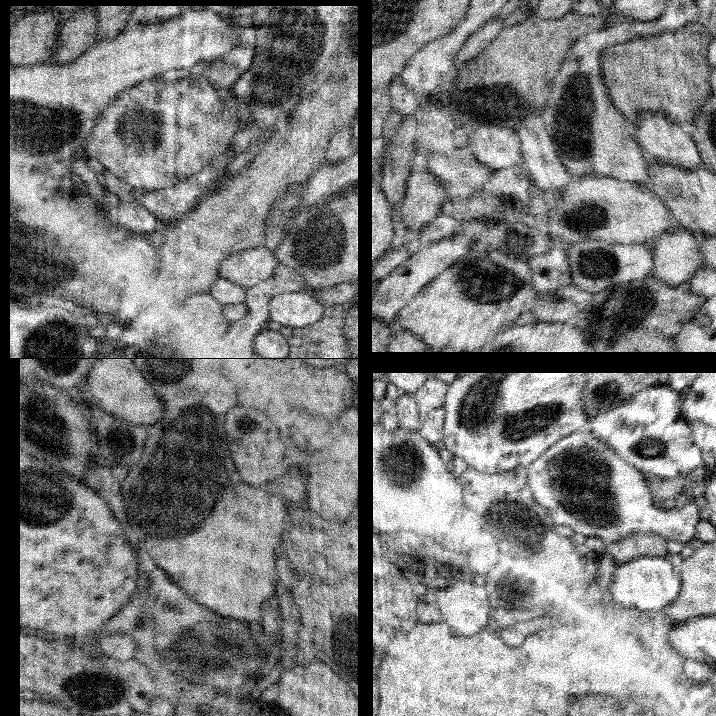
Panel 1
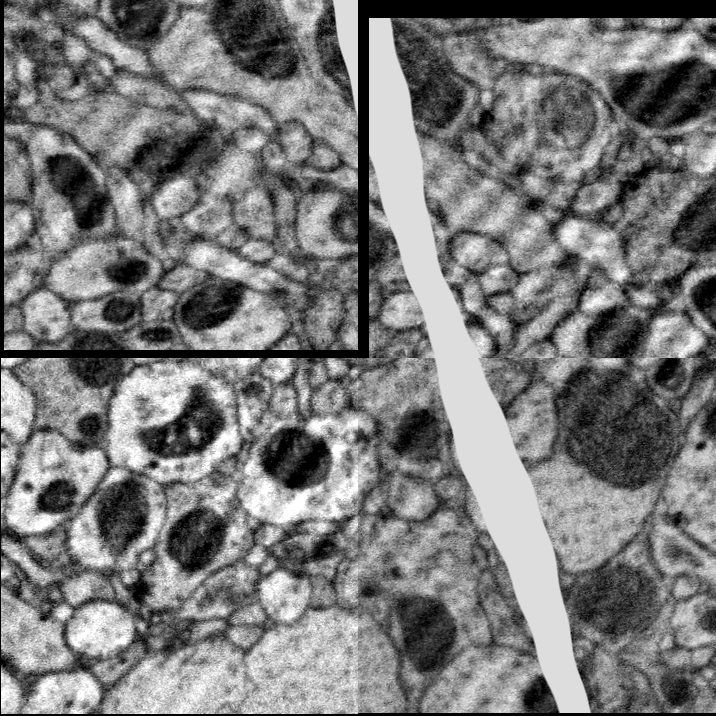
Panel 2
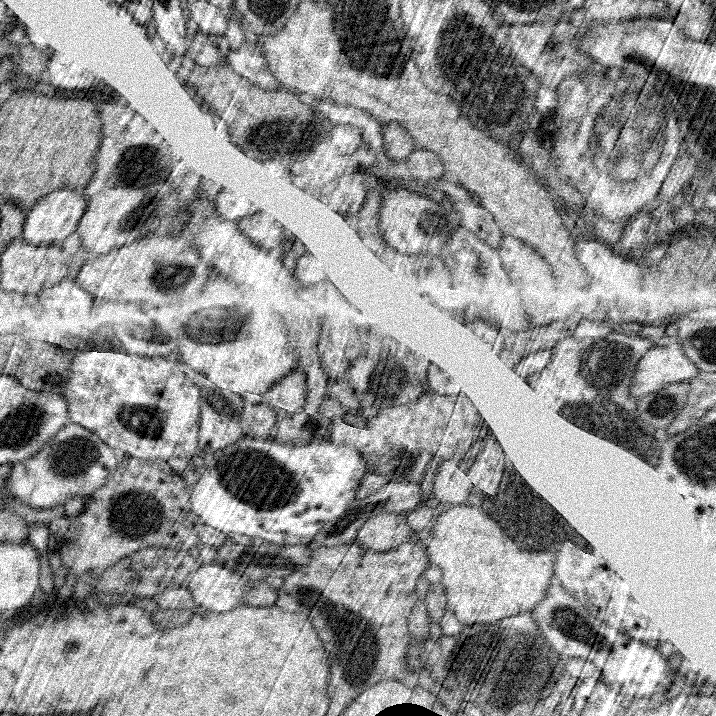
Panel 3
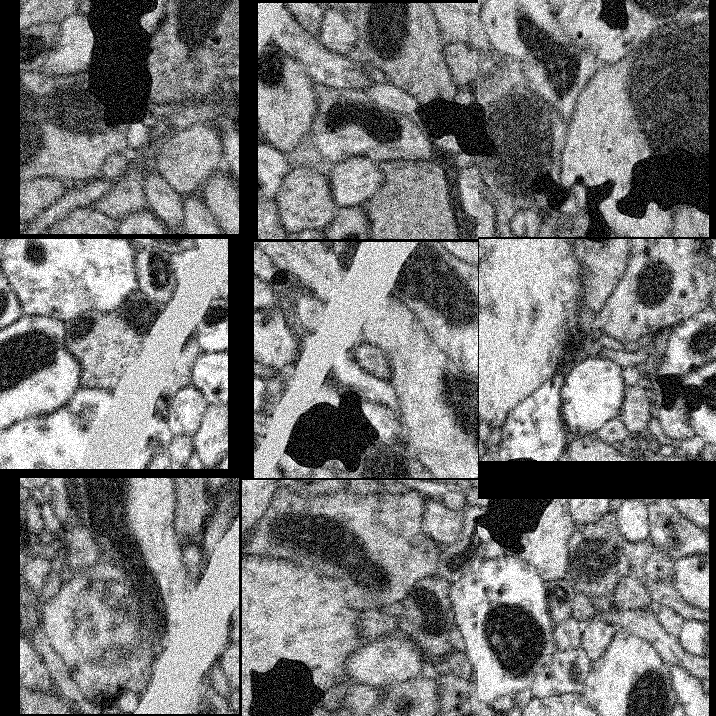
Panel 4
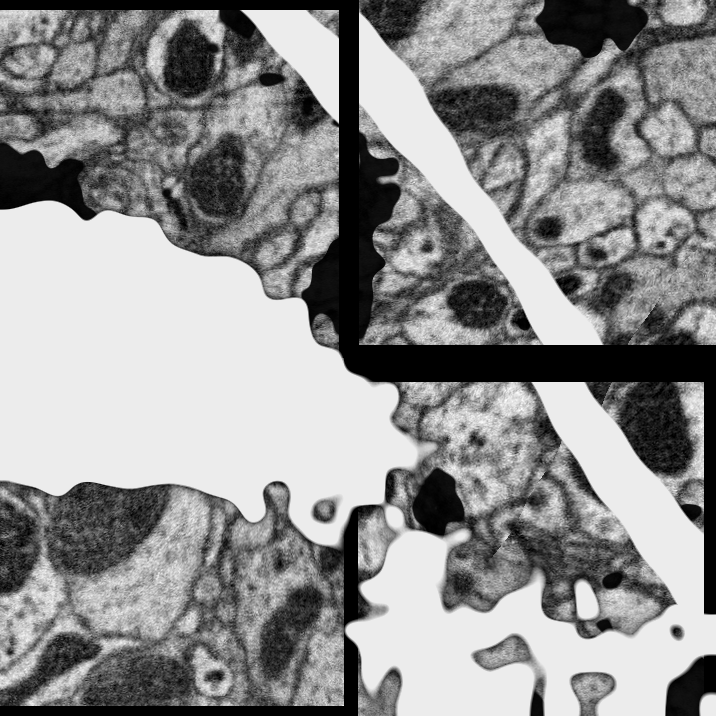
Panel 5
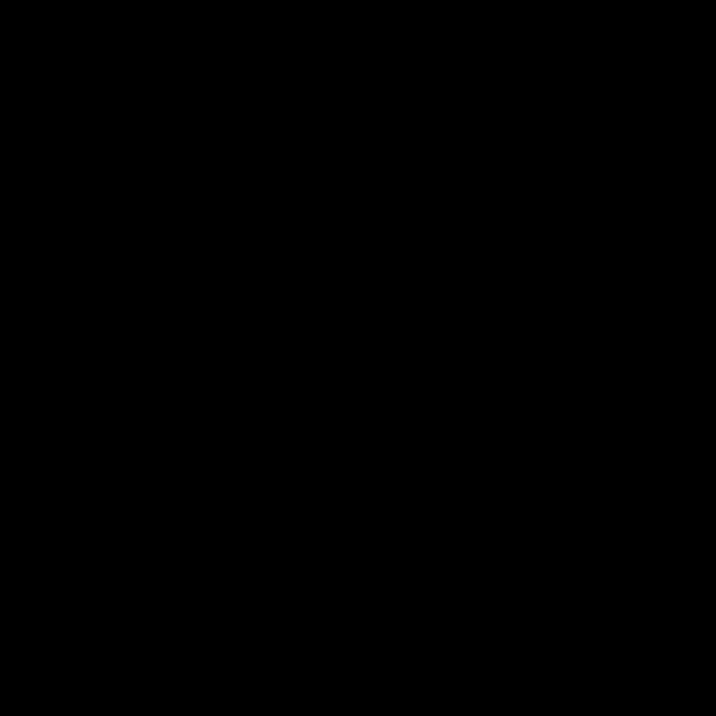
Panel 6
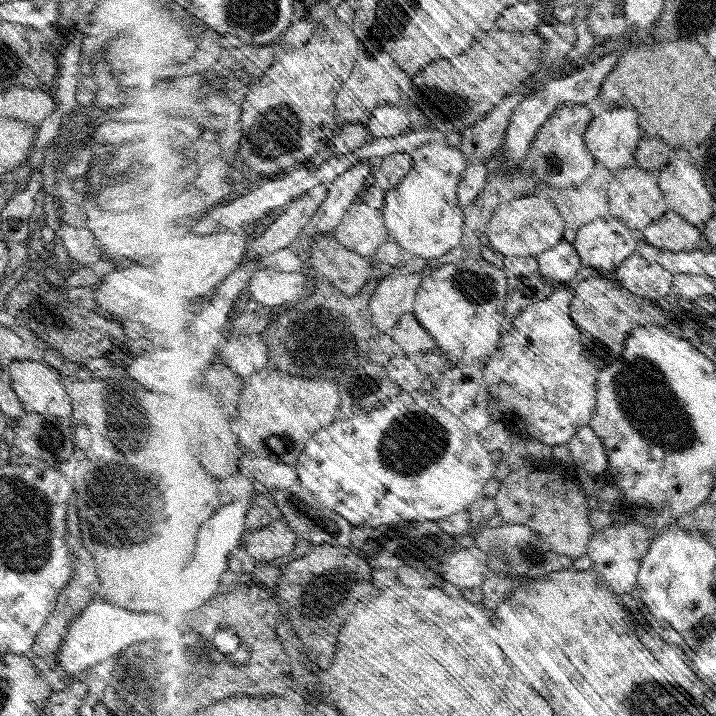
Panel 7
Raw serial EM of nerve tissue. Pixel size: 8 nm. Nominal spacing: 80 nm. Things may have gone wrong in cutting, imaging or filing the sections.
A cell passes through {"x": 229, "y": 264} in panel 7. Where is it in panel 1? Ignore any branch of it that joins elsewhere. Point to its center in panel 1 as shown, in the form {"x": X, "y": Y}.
{"x": 248, "y": 269}

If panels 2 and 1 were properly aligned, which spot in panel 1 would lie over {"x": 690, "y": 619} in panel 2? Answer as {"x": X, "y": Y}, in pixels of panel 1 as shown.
{"x": 121, "y": 690}

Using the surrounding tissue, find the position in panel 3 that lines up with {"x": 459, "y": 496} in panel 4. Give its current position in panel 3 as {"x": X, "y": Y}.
{"x": 425, "y": 515}

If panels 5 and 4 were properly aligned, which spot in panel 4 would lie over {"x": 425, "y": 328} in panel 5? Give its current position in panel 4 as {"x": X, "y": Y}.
{"x": 622, "y": 654}

